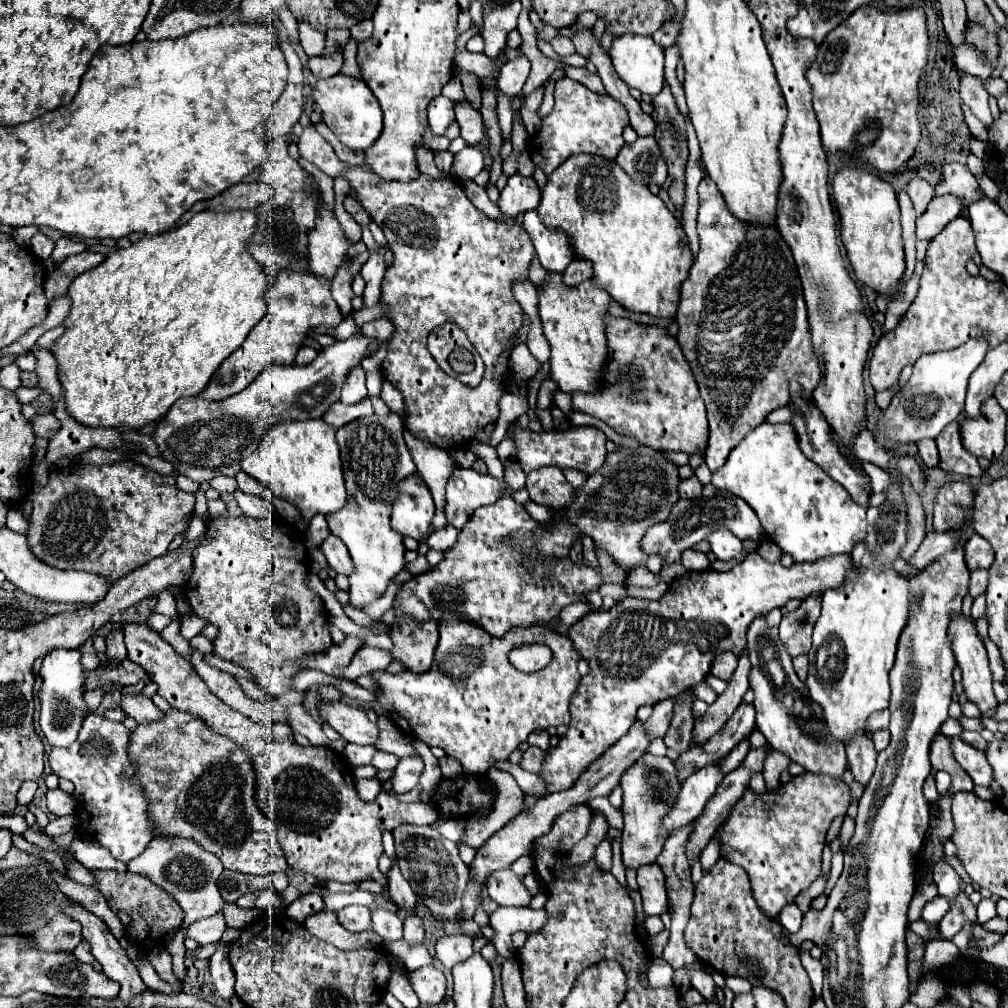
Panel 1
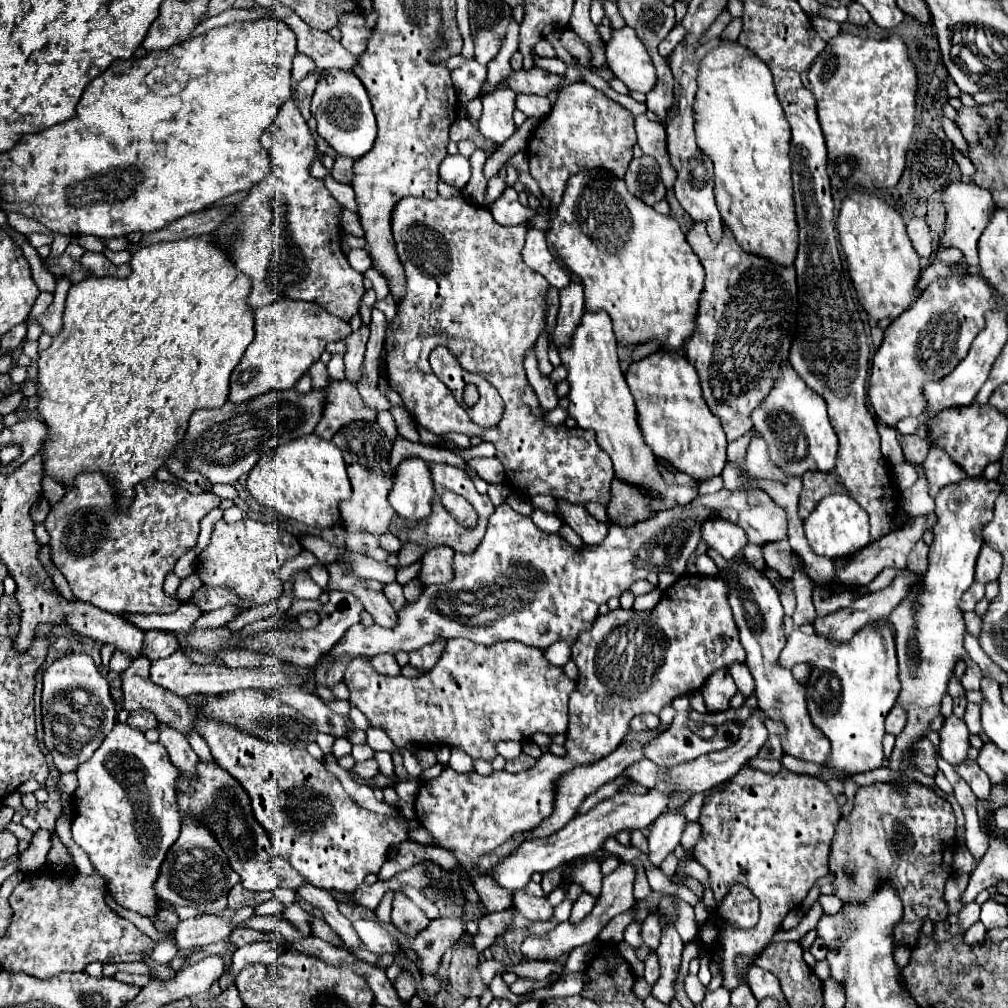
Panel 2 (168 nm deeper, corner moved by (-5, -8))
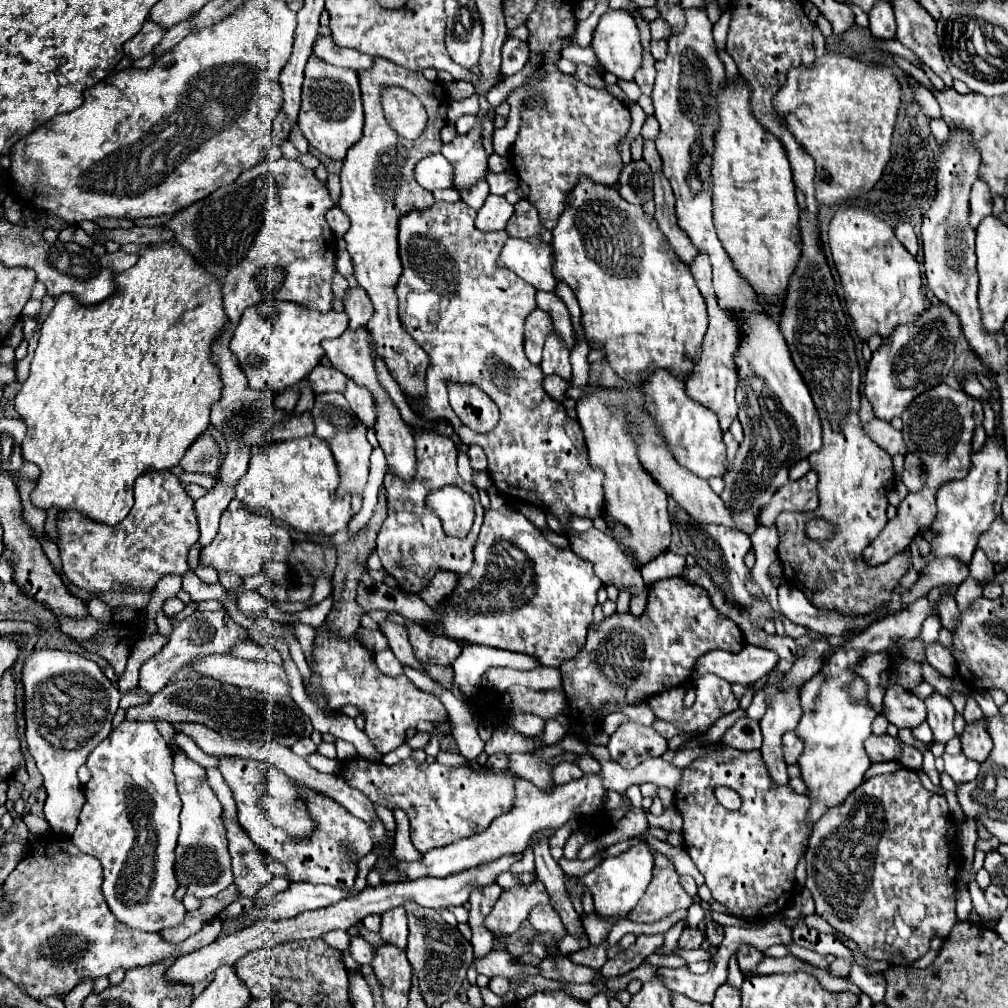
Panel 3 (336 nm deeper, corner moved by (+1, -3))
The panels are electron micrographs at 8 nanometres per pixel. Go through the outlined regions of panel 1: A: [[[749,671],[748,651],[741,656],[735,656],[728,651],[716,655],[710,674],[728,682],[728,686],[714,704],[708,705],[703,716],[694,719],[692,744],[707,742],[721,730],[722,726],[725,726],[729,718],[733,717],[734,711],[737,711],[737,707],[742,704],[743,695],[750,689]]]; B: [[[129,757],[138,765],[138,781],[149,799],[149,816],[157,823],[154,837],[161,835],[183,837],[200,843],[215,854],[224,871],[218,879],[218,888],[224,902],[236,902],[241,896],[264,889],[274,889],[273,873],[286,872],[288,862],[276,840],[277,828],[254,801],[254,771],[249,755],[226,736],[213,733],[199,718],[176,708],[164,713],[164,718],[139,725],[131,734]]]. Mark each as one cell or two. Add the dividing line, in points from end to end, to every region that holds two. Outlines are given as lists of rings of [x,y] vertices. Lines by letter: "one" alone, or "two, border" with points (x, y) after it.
A: two, border (738, 656), (737, 665), (728, 681)
B: two, border (224, 869), (232, 869), (242, 873), (271, 875)

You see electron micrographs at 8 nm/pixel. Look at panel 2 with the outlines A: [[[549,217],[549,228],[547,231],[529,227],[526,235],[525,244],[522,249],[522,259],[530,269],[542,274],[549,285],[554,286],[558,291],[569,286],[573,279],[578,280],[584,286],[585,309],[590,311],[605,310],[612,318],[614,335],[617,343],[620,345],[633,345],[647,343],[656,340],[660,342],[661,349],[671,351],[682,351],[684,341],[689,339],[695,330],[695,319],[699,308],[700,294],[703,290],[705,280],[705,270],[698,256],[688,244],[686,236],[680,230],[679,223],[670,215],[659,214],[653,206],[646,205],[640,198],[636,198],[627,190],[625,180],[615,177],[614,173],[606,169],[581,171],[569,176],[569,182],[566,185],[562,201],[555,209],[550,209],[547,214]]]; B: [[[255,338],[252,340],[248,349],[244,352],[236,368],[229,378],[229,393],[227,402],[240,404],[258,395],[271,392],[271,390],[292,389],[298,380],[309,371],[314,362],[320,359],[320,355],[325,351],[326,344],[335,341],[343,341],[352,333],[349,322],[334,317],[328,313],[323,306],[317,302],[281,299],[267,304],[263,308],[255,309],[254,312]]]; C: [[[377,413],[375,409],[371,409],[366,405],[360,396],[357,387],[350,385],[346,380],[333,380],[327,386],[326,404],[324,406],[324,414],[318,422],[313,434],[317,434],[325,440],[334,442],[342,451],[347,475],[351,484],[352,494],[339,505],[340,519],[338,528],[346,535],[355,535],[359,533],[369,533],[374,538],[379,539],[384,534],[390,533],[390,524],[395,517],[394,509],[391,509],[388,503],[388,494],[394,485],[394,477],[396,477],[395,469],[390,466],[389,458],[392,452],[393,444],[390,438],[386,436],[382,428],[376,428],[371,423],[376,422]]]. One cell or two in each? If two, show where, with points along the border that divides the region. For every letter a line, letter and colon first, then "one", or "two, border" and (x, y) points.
A: two, border (545, 231), (544, 237), (548, 248), (568, 270), (572, 279)
B: one
C: two, border (370, 423), (362, 419), (350, 421), (331, 438), (331, 441)

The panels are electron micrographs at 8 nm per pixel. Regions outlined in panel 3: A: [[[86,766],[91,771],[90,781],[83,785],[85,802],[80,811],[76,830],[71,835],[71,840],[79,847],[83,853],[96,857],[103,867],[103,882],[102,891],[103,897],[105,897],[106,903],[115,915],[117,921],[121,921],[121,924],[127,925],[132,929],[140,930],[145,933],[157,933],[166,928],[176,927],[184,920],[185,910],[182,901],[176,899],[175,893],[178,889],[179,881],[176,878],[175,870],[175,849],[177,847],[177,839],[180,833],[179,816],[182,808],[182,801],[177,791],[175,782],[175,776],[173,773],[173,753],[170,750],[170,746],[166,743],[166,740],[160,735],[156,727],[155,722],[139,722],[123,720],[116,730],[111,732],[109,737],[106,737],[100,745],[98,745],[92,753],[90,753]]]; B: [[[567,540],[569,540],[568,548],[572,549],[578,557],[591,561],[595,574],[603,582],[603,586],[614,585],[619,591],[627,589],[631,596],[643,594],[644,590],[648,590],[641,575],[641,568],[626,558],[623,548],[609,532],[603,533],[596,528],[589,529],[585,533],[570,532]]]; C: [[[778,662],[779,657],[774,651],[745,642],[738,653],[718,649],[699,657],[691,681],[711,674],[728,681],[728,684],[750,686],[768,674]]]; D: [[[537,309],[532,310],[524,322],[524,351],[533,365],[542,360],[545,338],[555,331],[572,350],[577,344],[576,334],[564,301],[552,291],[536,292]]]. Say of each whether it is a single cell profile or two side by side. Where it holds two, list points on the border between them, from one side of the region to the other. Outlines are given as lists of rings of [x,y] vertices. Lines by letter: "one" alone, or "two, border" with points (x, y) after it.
A: one
B: one
C: one
D: two, border (537, 308), (541, 308), (550, 317), (554, 330)

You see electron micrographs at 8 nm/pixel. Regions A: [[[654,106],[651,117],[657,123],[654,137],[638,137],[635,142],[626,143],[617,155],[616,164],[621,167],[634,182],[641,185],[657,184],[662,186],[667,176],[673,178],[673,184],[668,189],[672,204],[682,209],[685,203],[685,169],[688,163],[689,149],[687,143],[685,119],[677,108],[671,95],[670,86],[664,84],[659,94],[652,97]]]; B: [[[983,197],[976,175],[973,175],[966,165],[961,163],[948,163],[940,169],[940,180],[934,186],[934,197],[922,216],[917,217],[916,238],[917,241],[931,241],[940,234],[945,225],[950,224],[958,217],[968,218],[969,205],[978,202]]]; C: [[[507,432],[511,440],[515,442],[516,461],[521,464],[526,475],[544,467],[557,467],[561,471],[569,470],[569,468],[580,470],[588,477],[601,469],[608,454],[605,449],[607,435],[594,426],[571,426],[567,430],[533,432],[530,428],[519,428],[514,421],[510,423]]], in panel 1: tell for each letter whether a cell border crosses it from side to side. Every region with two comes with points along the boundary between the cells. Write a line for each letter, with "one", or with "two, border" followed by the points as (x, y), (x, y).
A: two, border (654, 136), (661, 156), (668, 175)
B: two, border (934, 195), (951, 194), (961, 205), (959, 216)
C: one

